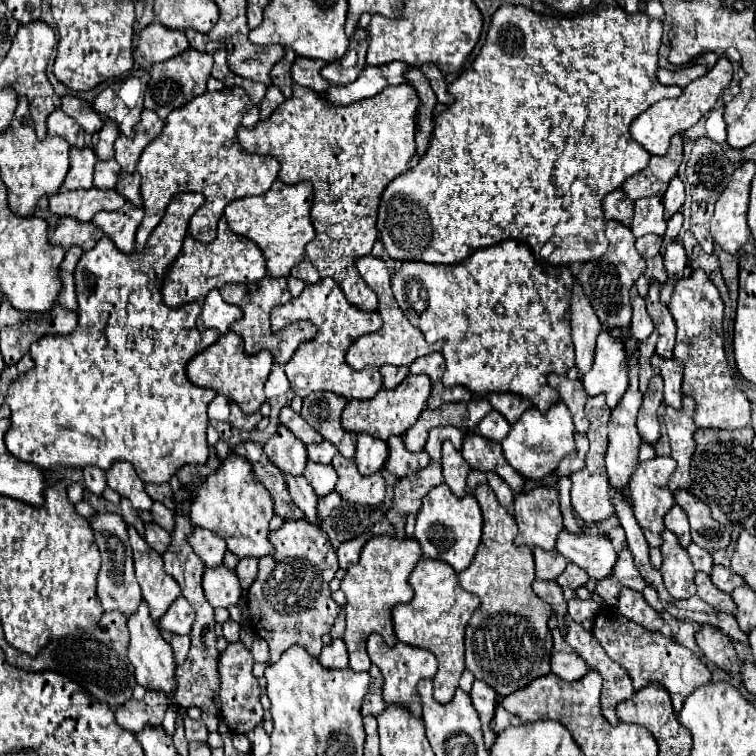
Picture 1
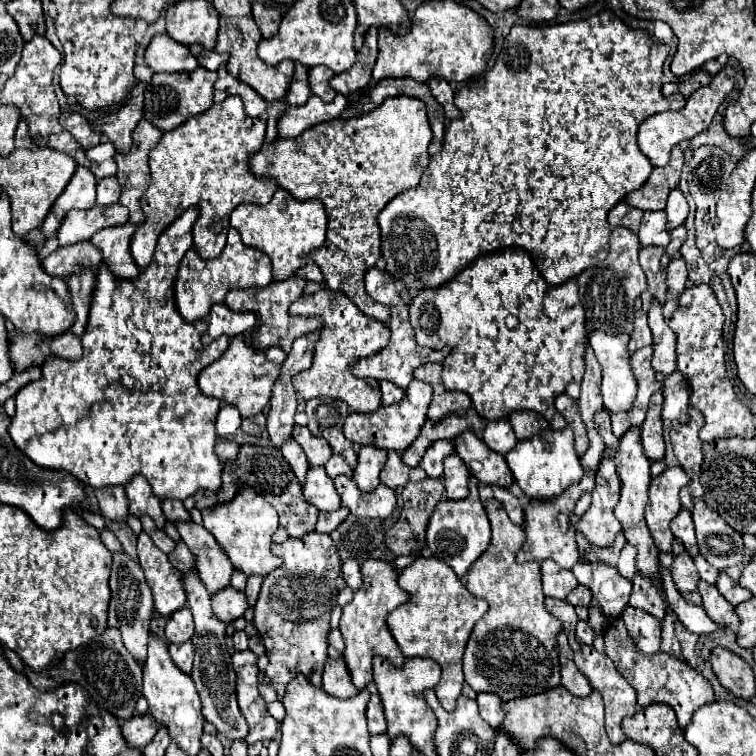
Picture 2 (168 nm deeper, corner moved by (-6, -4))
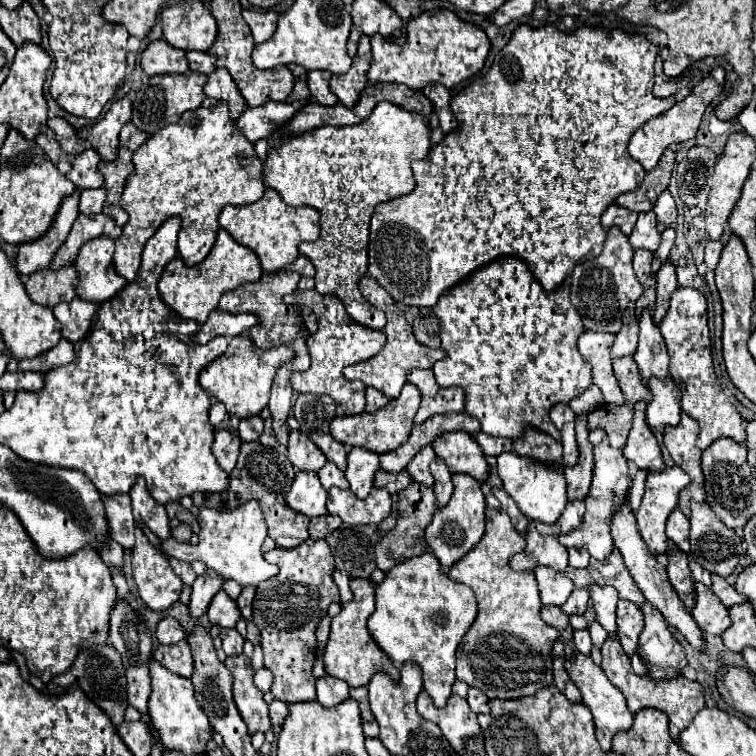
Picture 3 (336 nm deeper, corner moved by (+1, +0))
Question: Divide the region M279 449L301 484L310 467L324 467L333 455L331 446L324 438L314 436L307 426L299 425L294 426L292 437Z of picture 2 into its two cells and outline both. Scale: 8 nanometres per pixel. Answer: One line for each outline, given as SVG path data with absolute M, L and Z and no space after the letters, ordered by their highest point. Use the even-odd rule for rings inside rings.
M297 426L293 428L294 440L304 450L304 455L311 467L324 467L329 458L333 455L333 450L324 438L314 436L307 426Z
M291 437L287 442L284 442L284 445L281 445L281 448L279 449L282 456L284 456L285 461L292 467L293 474L295 474L297 481L300 481L300 483L303 484L306 473L308 473L308 470L311 467L304 455L304 450L302 450L300 445L297 445L294 437Z

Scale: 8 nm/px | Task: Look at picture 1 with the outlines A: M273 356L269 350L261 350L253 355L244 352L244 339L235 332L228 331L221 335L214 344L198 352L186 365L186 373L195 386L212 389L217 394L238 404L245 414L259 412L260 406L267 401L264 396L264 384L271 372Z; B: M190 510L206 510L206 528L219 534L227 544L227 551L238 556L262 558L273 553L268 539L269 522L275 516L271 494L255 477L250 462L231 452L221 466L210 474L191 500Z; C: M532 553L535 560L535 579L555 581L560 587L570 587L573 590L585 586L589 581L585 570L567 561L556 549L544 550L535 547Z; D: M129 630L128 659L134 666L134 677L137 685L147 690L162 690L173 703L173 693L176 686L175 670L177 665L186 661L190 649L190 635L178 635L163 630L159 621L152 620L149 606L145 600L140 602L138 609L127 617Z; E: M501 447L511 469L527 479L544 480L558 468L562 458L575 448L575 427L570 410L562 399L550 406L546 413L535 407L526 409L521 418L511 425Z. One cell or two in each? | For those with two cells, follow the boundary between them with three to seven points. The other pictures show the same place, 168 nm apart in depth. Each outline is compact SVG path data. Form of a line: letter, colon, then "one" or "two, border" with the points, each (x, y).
A: one
B: one
C: two, border (568, 561), (562, 572), (554, 580)
D: two, border (155, 621), (154, 624), (161, 637), (171, 647), (174, 661), (177, 664)
E: one

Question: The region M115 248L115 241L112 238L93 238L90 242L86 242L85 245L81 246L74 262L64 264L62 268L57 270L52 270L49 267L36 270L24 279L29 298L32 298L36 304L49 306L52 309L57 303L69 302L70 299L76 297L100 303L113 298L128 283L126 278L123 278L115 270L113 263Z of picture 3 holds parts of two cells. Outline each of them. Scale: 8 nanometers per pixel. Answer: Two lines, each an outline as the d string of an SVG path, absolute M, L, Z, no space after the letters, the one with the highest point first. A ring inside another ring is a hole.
M108 237L93 238L81 246L74 260L80 279L77 297L103 303L127 286L126 278L114 267L115 248L115 241Z
M75 263L64 264L62 268L52 270L42 268L24 279L24 285L36 304L42 306L55 307L57 303L69 302L77 297L77 285L79 284L79 274Z

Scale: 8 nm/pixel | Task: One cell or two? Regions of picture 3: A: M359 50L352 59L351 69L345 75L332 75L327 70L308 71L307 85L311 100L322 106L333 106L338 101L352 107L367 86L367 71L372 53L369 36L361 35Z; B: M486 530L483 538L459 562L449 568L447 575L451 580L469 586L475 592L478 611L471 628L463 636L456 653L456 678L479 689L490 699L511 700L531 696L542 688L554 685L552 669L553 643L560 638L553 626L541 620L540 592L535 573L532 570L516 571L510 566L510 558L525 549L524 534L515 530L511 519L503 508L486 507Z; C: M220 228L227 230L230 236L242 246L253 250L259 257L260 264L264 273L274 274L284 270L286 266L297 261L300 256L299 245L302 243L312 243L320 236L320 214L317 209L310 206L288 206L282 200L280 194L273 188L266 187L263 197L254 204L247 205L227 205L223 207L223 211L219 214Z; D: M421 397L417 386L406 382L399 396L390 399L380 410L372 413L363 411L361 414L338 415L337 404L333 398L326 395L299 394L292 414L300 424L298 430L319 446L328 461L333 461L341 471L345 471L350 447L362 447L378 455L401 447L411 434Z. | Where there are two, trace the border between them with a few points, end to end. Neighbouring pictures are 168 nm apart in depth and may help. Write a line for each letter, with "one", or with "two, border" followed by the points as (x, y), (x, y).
A: two, border (332, 75), (329, 78), (329, 89), (338, 100)
B: one
C: one
D: two, border (338, 415), (330, 422), (329, 432), (348, 448)

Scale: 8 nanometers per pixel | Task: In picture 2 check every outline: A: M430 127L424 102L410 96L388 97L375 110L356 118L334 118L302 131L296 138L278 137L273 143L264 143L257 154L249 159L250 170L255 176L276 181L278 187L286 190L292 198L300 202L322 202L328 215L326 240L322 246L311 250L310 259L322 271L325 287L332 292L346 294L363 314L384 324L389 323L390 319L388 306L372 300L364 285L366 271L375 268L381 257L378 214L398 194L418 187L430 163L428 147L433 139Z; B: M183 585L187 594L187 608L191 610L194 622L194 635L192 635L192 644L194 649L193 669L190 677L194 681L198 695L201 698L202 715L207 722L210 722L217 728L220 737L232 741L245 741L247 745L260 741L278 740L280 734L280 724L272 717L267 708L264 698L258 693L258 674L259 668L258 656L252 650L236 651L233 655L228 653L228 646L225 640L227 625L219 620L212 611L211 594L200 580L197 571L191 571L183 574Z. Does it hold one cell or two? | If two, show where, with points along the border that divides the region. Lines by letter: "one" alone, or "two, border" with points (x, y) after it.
A: one
B: two, border (231, 655), (230, 661), (236, 677), (237, 706), (248, 726), (245, 740)

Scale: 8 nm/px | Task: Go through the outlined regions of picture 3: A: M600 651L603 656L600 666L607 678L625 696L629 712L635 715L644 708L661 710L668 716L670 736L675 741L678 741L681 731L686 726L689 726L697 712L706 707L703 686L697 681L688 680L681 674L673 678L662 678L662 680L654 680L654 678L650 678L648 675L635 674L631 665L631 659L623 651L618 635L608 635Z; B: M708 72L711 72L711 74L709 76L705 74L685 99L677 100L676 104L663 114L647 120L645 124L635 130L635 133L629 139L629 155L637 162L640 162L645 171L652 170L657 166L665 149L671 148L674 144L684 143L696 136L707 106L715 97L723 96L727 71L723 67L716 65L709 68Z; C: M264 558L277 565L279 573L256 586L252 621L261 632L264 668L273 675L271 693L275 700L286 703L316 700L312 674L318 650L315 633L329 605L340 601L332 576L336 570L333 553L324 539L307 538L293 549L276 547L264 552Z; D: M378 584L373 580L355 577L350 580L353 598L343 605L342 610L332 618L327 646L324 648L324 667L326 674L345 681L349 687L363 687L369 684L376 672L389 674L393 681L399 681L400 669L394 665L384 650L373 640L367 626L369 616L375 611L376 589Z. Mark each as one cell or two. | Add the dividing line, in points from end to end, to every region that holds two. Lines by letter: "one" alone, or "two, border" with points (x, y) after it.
A: one
B: one
C: one
D: one

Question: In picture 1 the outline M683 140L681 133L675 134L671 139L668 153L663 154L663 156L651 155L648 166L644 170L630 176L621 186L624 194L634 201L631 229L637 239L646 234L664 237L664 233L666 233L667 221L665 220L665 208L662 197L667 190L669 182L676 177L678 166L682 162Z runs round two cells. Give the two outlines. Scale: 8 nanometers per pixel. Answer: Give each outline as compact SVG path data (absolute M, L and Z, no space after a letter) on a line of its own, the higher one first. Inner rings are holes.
M681 133L675 134L671 139L668 153L663 156L651 155L648 166L630 176L623 182L621 189L630 200L650 196L661 196L667 190L667 186L676 177L678 166L682 162L683 137Z
M661 196L644 197L634 201L631 229L637 239L646 234L664 237L667 221Z

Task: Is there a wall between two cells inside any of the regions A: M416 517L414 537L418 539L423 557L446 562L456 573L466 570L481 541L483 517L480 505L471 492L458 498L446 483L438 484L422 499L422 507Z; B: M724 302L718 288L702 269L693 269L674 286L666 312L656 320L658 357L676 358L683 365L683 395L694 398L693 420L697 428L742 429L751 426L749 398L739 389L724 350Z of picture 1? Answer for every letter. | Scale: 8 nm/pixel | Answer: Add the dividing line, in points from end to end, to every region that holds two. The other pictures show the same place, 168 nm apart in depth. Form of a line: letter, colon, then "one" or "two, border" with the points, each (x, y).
A: one
B: two, border (666, 312), (672, 316), (676, 328), (675, 343), (672, 351), (673, 356)

